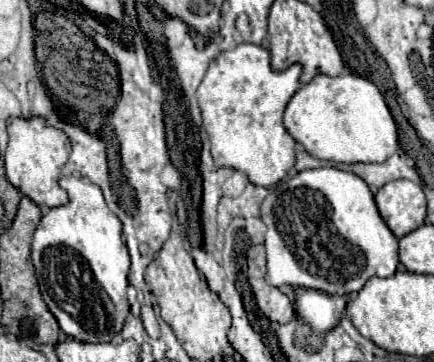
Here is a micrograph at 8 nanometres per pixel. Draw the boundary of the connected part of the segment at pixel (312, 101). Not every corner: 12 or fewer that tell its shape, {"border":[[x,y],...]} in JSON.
{"border":[[315,76],[285,108],[287,132],[331,162],[399,148],[379,88]]}

